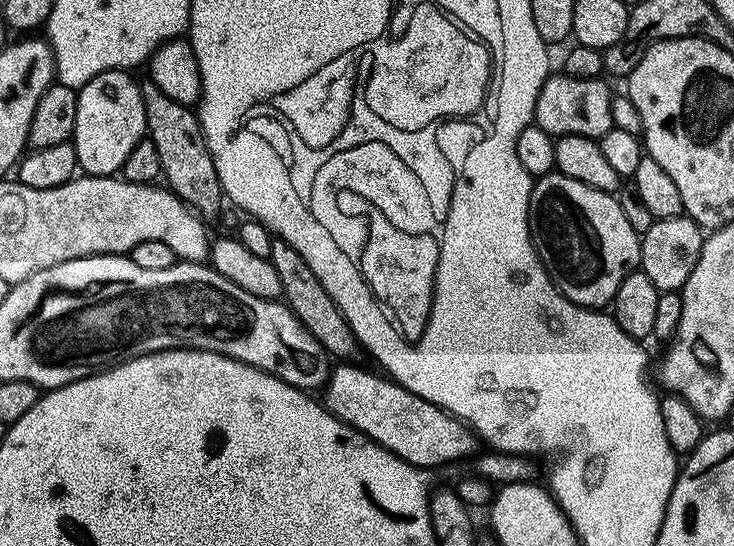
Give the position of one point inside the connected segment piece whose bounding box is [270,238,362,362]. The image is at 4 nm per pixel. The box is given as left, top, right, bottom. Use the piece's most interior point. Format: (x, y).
(306, 297)

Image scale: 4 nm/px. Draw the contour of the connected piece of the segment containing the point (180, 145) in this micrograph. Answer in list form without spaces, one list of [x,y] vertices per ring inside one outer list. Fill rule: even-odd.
[[[145,79],[140,84],[140,93],[144,99],[144,113],[148,123],[146,136],[158,149],[160,171],[163,179],[168,179],[167,187],[201,217],[218,215],[222,201],[220,179],[214,170],[199,115],[189,105],[174,102],[174,98],[162,94],[162,90],[158,90],[152,80]]]

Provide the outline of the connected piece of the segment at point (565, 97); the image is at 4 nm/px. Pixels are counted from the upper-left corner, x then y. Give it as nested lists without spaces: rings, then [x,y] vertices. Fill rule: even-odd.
[[[563,74],[549,75],[544,81],[536,103],[535,124],[546,130],[553,138],[562,136],[590,136],[599,138],[613,128],[609,108],[610,93],[603,79],[587,80],[570,78]]]

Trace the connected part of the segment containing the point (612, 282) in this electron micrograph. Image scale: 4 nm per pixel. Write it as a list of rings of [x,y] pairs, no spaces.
[[[555,170],[547,176],[539,177],[532,185],[528,203],[528,229],[536,253],[540,255],[540,260],[556,284],[556,289],[566,298],[570,298],[570,302],[583,308],[607,309],[614,294],[618,294],[618,286],[625,275],[640,263],[641,233],[636,232],[626,219],[626,214],[622,214],[619,199],[611,192],[586,186],[586,182],[574,182],[574,178],[566,178]]]

